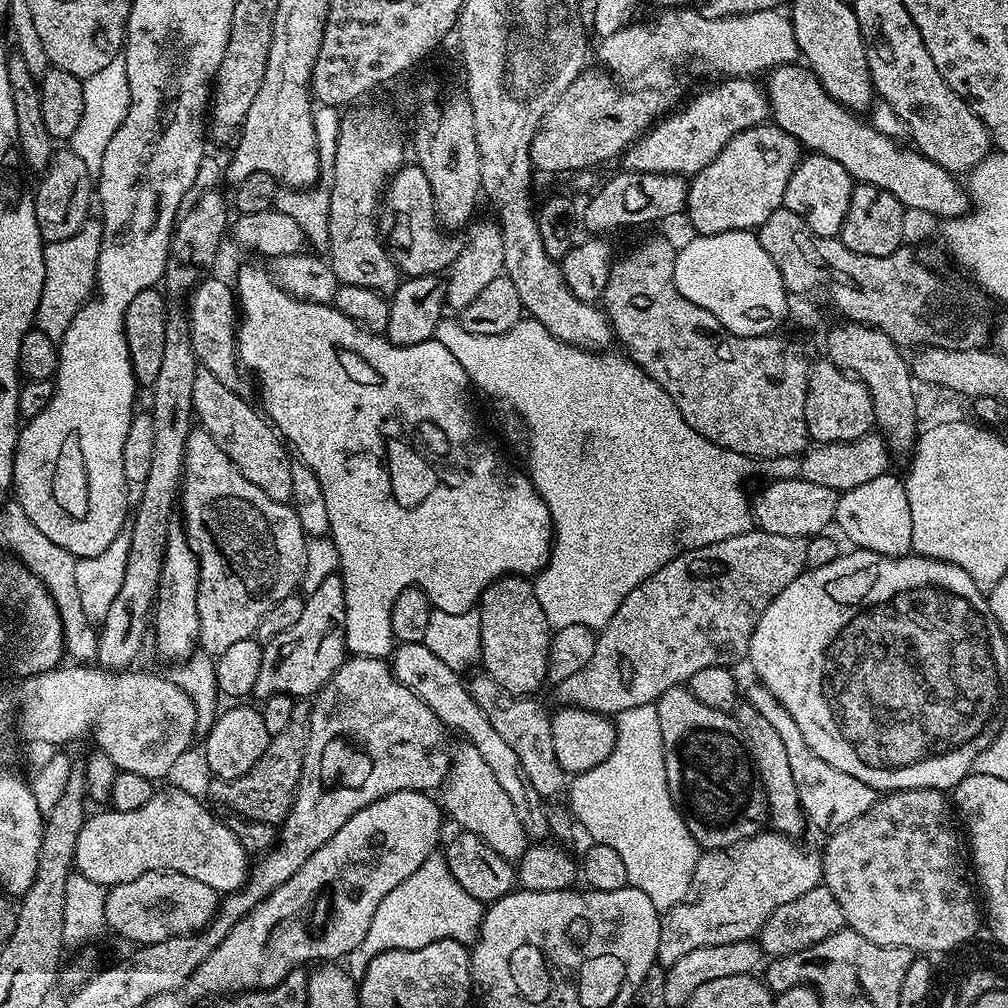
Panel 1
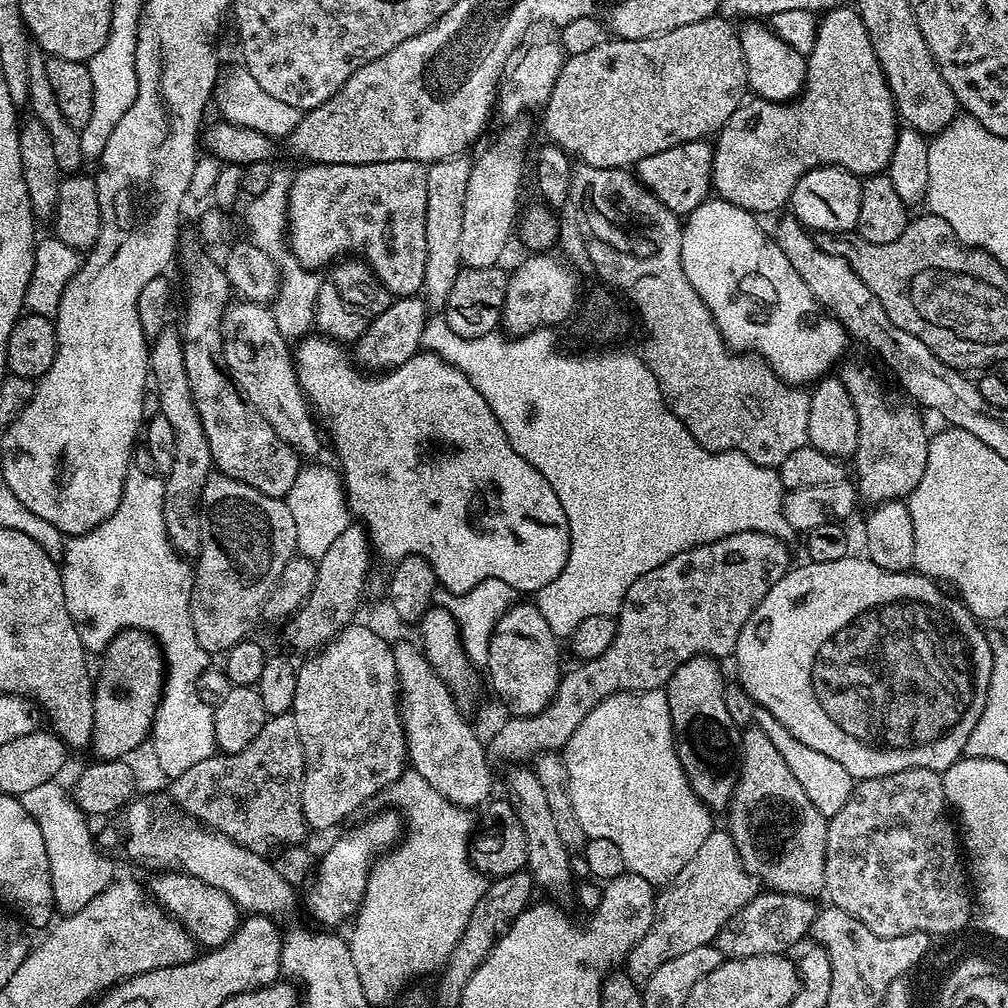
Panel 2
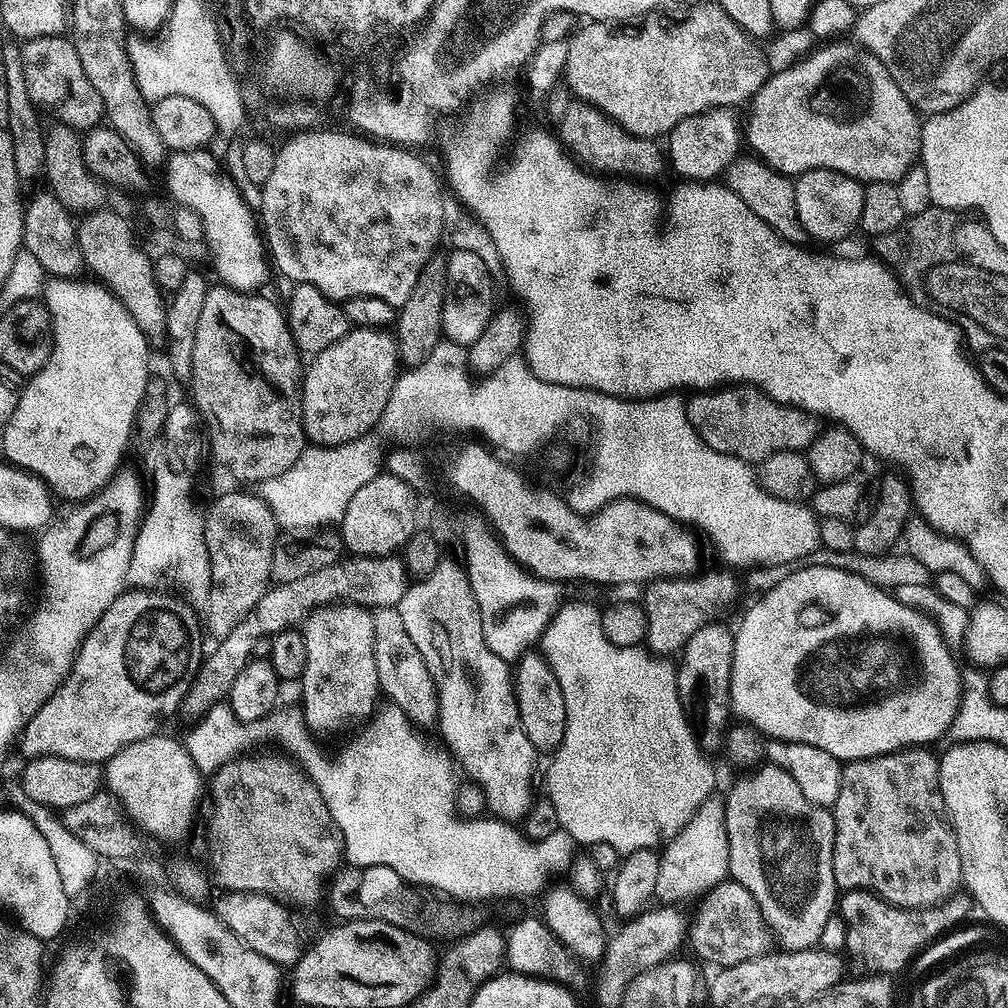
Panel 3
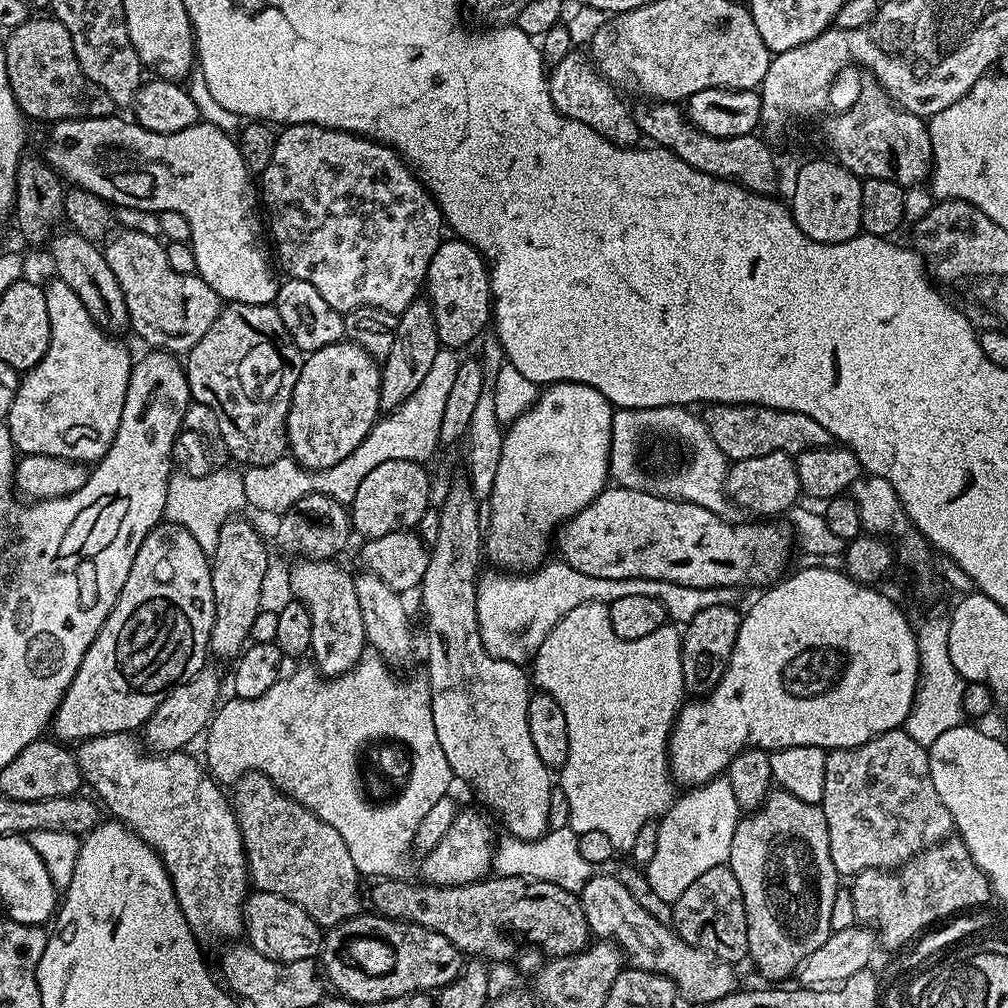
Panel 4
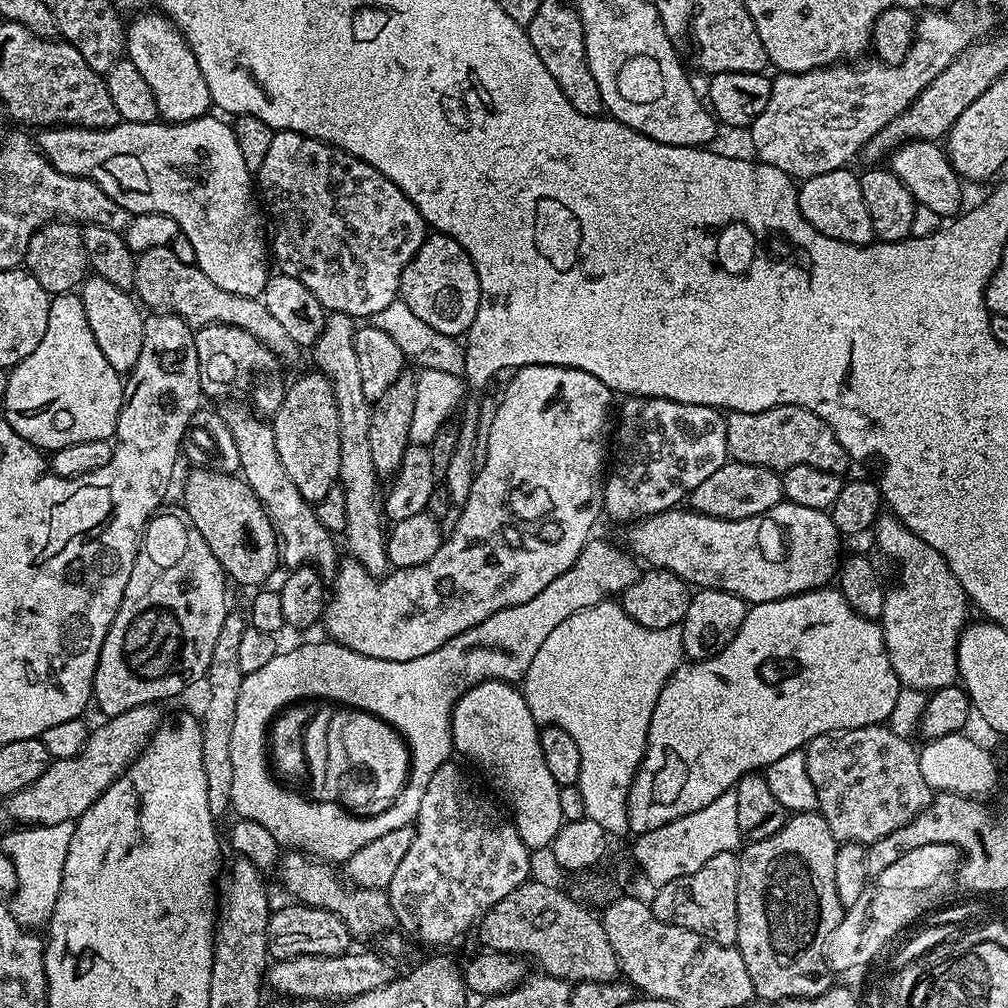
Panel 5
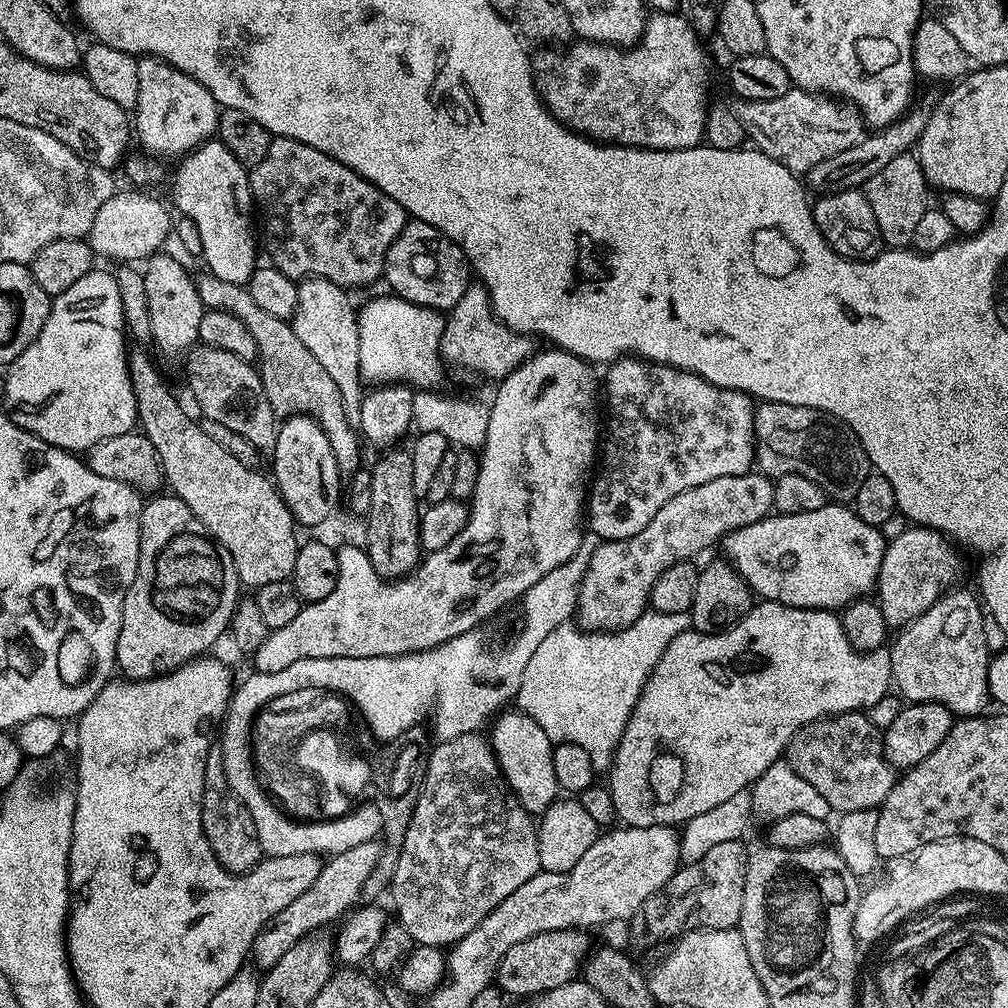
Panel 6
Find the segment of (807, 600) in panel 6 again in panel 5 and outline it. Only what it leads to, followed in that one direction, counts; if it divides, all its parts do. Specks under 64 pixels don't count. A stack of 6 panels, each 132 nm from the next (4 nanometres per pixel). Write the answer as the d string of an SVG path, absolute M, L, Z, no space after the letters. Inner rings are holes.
M787 502L778 503L754 518L741 520L715 520L713 516L677 506L629 523L627 528L626 548L637 561L678 574L678 578L697 589L717 588L729 592L749 605L774 602L831 585L842 564L842 537L831 515L822 510L810 510L810 506Z

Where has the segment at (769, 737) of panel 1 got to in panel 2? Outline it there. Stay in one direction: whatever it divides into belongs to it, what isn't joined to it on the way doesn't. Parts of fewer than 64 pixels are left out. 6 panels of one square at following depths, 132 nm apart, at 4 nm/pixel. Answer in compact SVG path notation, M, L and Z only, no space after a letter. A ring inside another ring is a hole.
M760 728L743 729L739 754L740 778L726 809L726 831L732 836L741 866L765 889L791 896L819 897L824 890L829 817L814 810L814 802L810 802L774 742Z

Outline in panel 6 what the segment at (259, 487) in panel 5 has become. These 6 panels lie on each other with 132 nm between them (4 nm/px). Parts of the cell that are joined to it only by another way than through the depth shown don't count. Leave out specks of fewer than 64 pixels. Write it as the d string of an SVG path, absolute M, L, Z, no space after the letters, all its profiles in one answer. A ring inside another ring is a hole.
M209 344L193 347L187 353L186 359L188 361L184 364L184 376L188 379L188 388L192 391L197 406L200 407L201 417L219 422L221 426L226 426L228 432L246 438L246 442L250 442L250 446L254 446L257 453L271 454L276 445L278 417L274 410L270 410L270 401L266 398L259 371L249 361L238 358L238 354L230 354L230 350L218 350Z

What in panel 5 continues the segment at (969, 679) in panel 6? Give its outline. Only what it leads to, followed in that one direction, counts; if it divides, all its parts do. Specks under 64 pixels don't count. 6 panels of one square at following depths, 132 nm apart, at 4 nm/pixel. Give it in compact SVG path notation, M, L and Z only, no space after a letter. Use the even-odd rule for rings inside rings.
M882 514L874 525L876 530L876 548L878 552L896 560L900 573L896 576L896 585L889 587L884 593L884 609L879 618L879 626L884 632L886 650L890 654L890 664L894 666L894 674L898 674L901 685L905 688L916 688L919 692L931 694L940 688L957 683L959 672L958 654L960 635L969 623L968 608L970 601L962 590L958 578L946 566L942 554L934 550L934 546L926 546L918 534L907 528L897 516Z

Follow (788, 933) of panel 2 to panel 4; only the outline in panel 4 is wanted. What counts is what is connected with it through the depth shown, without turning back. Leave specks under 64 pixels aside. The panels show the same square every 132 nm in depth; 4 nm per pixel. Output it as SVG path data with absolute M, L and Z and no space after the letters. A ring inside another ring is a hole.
M714 866L702 878L690 884L689 889L672 905L671 927L688 944L694 944L729 962L748 960L748 927L742 886L727 866Z

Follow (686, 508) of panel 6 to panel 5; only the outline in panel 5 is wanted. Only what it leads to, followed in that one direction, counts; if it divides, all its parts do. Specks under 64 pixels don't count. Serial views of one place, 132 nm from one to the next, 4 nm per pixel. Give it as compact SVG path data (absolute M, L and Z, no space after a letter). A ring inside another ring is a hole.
M727 462L691 492L691 511L713 516L715 520L754 518L784 500L780 477L781 473L770 468Z

